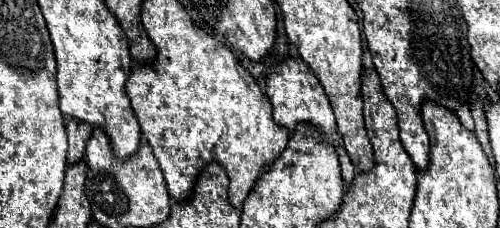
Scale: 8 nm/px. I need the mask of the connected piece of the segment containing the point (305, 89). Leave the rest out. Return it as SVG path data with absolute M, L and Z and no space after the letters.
M288 56L286 60L282 60L282 62L266 76L266 94L268 94L270 102L272 102L276 124L286 126L288 130L294 130L296 124L308 122L308 124L312 124L312 126L318 126L318 128L324 132L324 136L326 136L326 138L336 146L336 150L338 150L340 166L342 166L342 178L344 178L344 182L350 186L352 180L354 180L356 168L352 166L348 154L344 152L344 148L342 148L340 142L338 142L336 118L334 118L334 112L332 112L332 106L330 106L330 102L328 102L328 96L324 94L322 84L318 82L316 74L310 70L310 66L308 66L306 62L302 62L300 58Z

